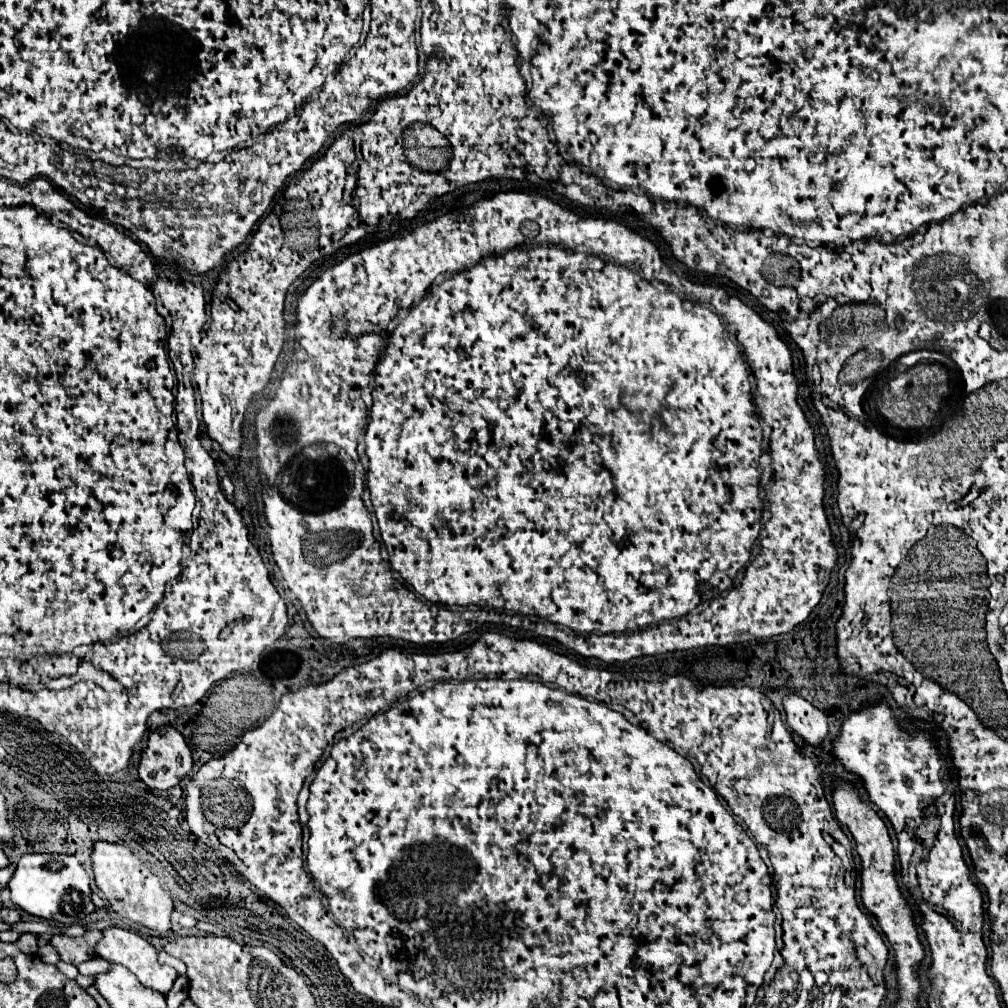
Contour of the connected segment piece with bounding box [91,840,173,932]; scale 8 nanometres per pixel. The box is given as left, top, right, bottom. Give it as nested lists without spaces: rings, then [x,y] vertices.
[[[95,842],[93,844],[93,872],[95,872],[95,884],[109,900],[115,914],[129,918],[133,922],[139,922],[147,928],[153,928],[157,932],[167,932],[171,926],[171,912],[173,912],[173,900],[163,890],[159,878],[125,846],[109,844],[109,842]]]

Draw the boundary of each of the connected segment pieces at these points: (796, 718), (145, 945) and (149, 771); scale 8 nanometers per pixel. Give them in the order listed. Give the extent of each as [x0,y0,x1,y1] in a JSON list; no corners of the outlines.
[[783,694,827,746],[95,928,177,994],[139,726,193,790]]

